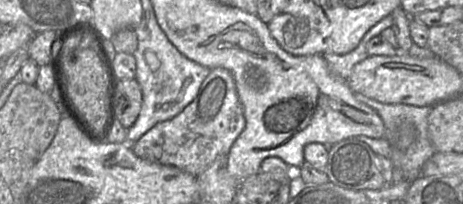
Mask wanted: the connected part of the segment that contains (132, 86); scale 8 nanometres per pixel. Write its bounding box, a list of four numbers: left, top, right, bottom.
[115,78,143,129]

